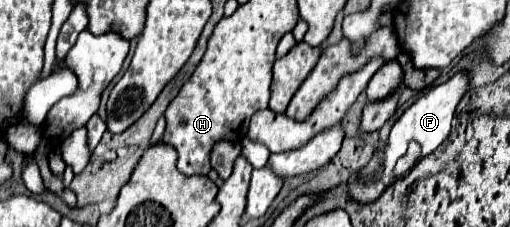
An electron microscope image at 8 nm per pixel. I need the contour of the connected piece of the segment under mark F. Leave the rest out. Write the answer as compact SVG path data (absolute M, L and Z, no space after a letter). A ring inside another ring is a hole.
M460 69L452 79L448 79L446 83L442 85L436 85L432 87L424 97L420 97L412 107L408 107L402 117L396 121L396 125L392 127L390 131L390 137L388 137L388 145L384 149L384 171L382 175L376 179L376 181L370 181L368 185L358 185L352 179L348 179L348 185L350 185L350 195L354 201L360 201L360 203L370 203L374 199L380 197L380 193L386 189L388 183L392 183L398 175L396 175L396 165L398 165L398 159L402 155L408 153L408 147L412 141L420 143L420 157L436 151L450 135L452 131L452 119L454 119L454 113L456 113L456 107L458 103L462 101L462 97L468 93L468 85L470 85L470 71L468 69Z

